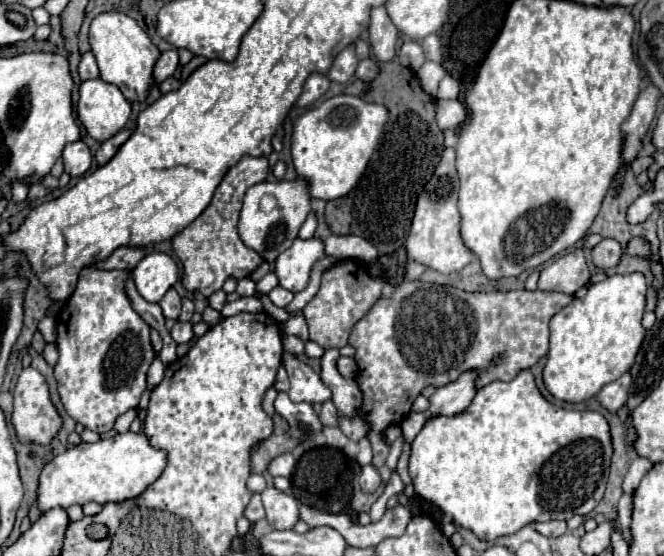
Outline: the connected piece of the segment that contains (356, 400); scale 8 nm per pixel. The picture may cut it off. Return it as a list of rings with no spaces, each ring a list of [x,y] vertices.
[[[328,349],[322,357],[322,369],[320,369],[320,379],[322,383],[332,391],[332,401],[338,407],[340,413],[346,415],[358,415],[360,403],[362,403],[362,393],[356,385],[356,381],[346,379],[338,371],[338,361],[340,353],[338,349]]]

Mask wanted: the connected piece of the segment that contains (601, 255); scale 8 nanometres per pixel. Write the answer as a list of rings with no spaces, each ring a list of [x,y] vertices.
[[[602,239],[594,249],[592,249],[592,263],[600,269],[608,269],[618,265],[622,255],[622,247],[616,239]]]

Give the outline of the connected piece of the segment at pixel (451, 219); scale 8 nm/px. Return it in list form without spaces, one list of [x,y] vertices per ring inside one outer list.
[[[444,149],[440,165],[436,167],[424,193],[418,197],[410,235],[406,241],[406,251],[410,259],[440,273],[460,271],[462,267],[466,267],[476,259],[472,251],[466,251],[466,245],[462,243],[462,235],[460,235],[462,217],[458,211],[458,173],[454,163],[456,163],[456,151]]]

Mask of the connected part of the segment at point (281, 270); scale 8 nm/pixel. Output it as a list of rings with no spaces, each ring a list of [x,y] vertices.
[[[296,237],[294,243],[278,255],[276,265],[274,265],[274,271],[280,279],[280,285],[292,293],[306,289],[306,285],[310,281],[312,267],[322,257],[326,257],[322,239],[318,239],[318,237],[300,239],[300,237]]]

